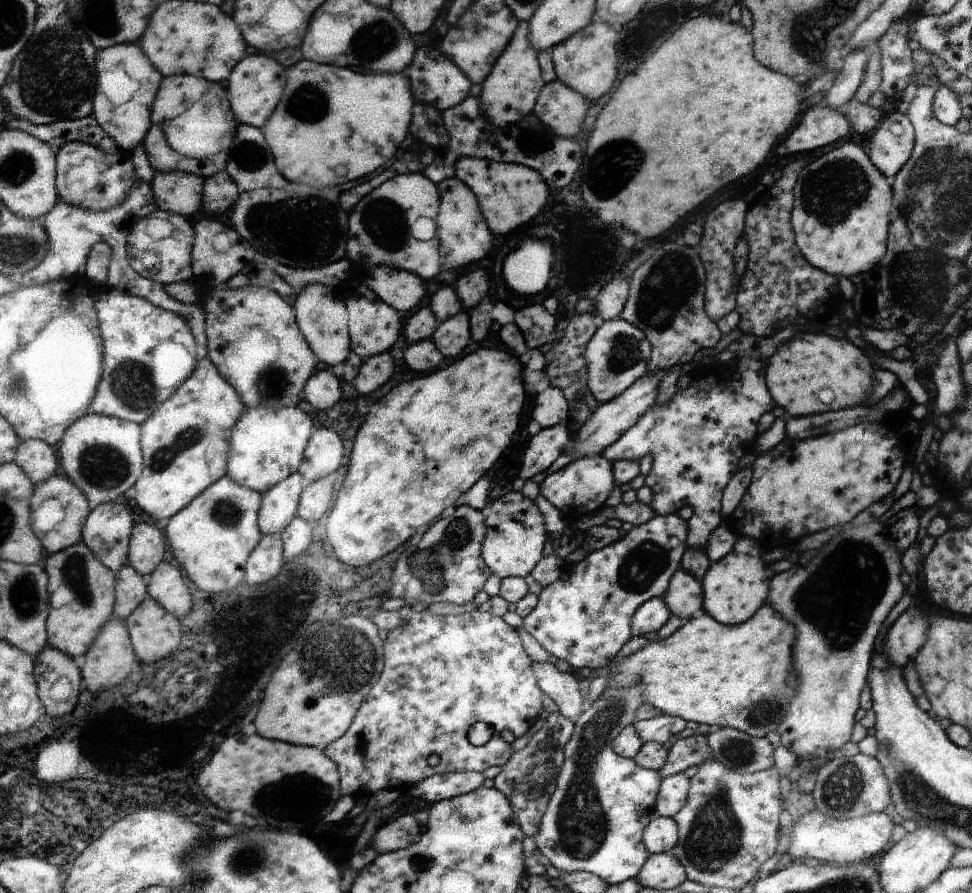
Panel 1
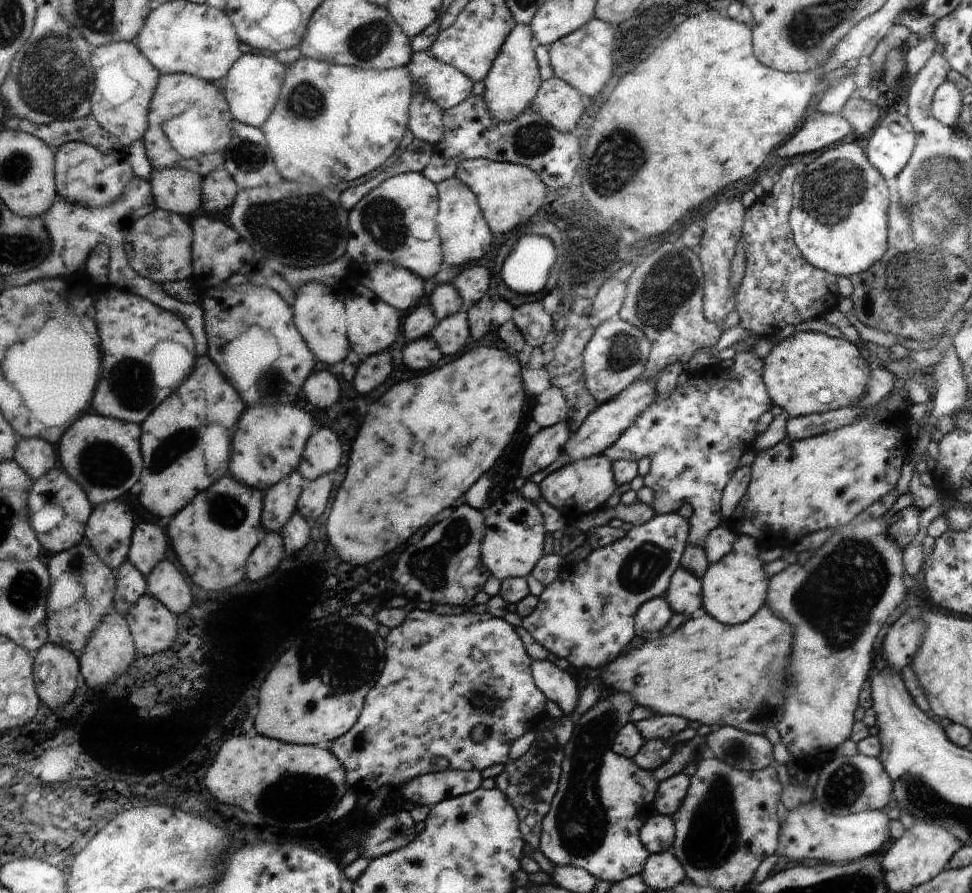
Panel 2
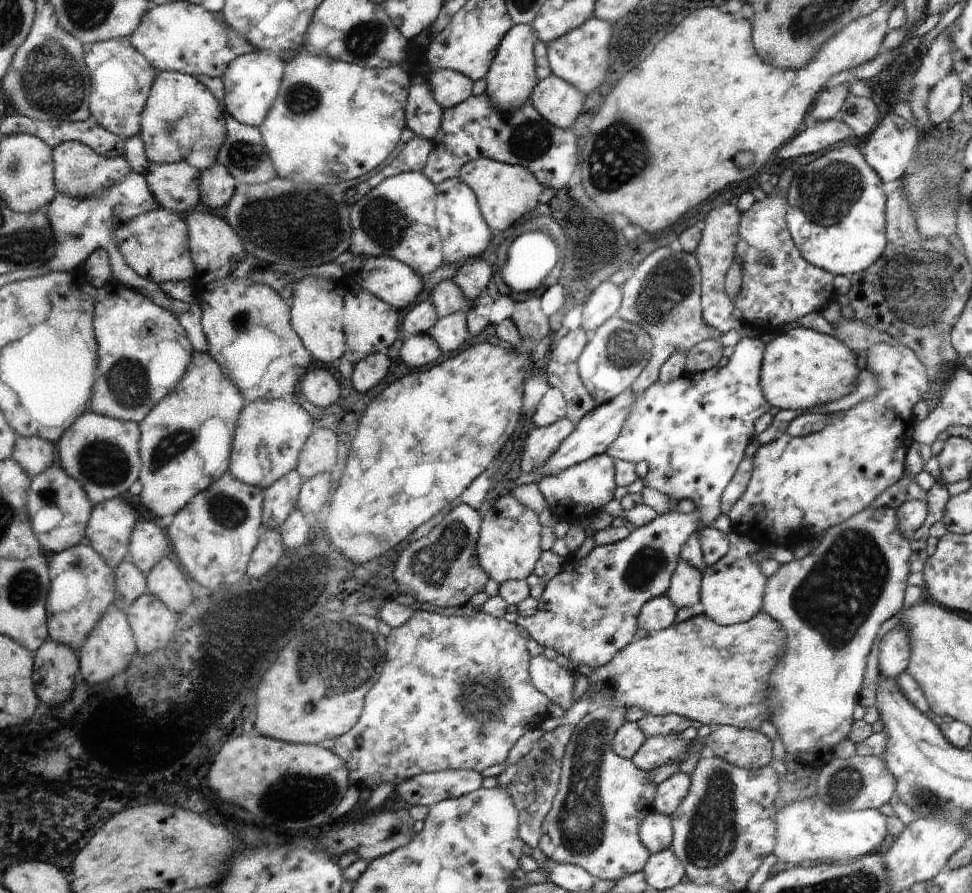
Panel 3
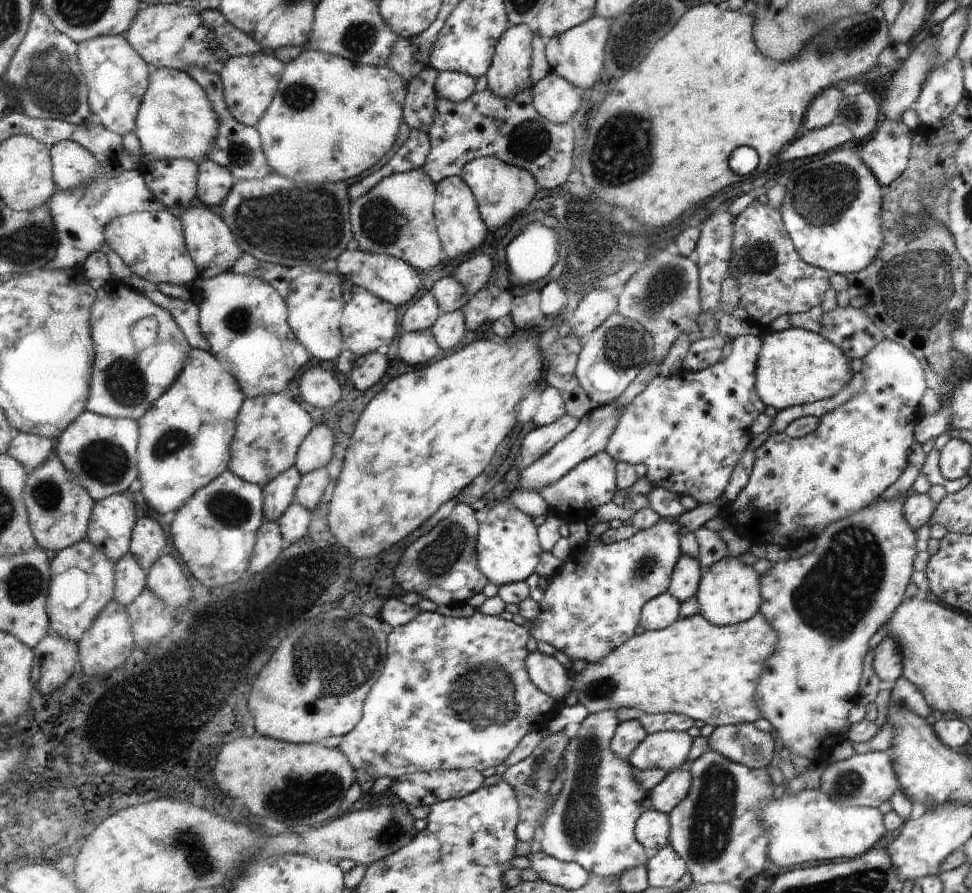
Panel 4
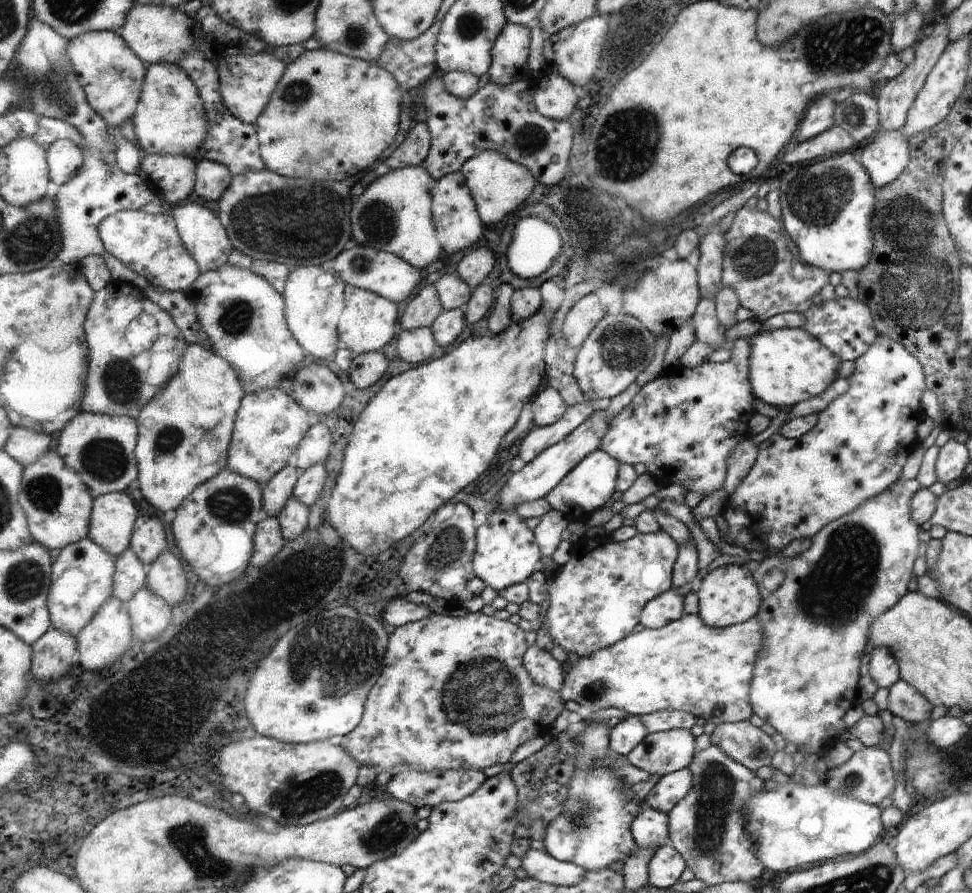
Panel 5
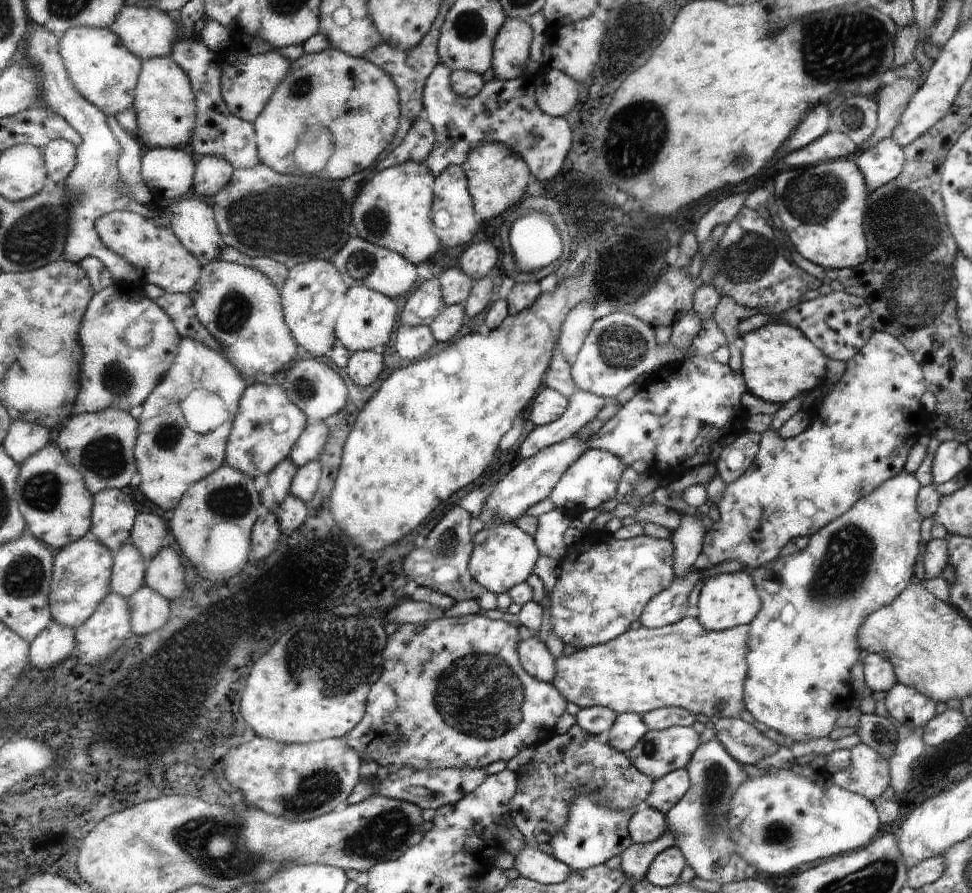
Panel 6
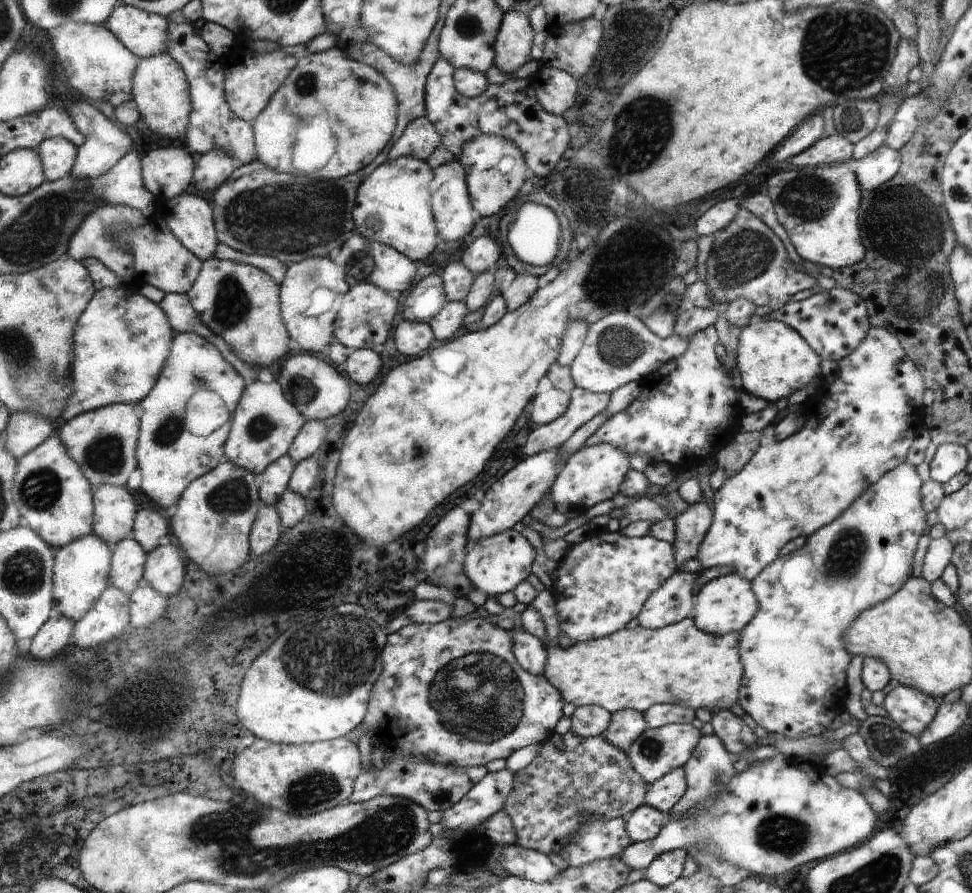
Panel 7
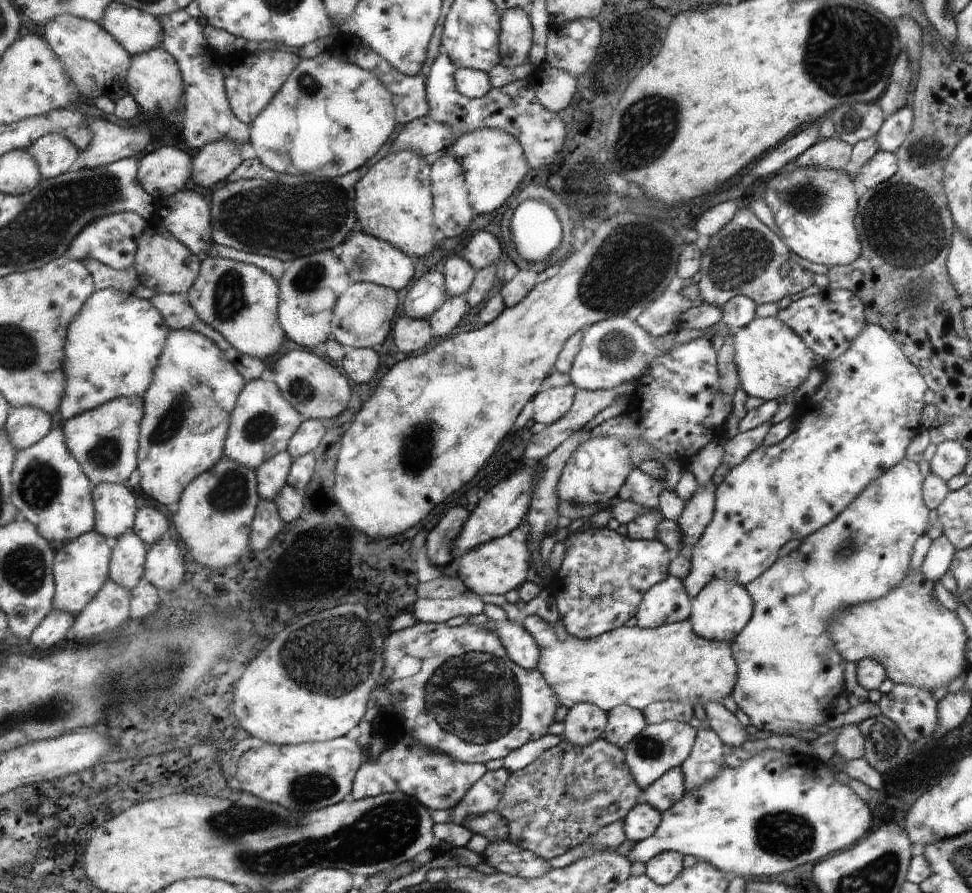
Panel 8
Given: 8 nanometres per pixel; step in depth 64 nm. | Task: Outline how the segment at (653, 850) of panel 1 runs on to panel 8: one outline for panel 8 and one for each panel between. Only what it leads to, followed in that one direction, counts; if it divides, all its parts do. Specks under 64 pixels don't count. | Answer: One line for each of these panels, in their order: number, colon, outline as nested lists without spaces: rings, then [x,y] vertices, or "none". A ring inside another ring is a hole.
2: [[[649,814],[647,822],[639,830],[643,846],[651,854],[661,854],[671,850],[673,840],[675,840],[675,822],[671,816],[659,816],[659,814]]]
3: [[[651,810],[639,826],[639,840],[643,842],[643,846],[651,852],[663,852],[669,850],[673,844],[673,826],[671,826],[671,818],[657,814],[655,810]]]
4: [[[657,810],[645,812],[635,824],[635,836],[645,846],[645,850],[655,852],[669,844],[669,816]]]
5: [[[643,808],[631,824],[631,834],[635,844],[643,850],[661,848],[669,842],[669,816],[659,810]]]
6: [[[641,806],[629,820],[629,836],[633,844],[653,844],[667,832],[667,816],[655,808]]]
7: [[[641,806],[625,818],[627,834],[633,840],[633,844],[653,840],[661,834],[661,828],[665,828],[665,820],[669,820],[667,814],[661,814],[651,806]]]
8: [[[637,802],[637,808],[633,808],[633,812],[625,816],[625,820],[621,820],[625,838],[635,844],[641,840],[649,840],[649,836],[653,836],[653,832],[657,832],[659,826],[661,826],[661,814],[645,802]]]

